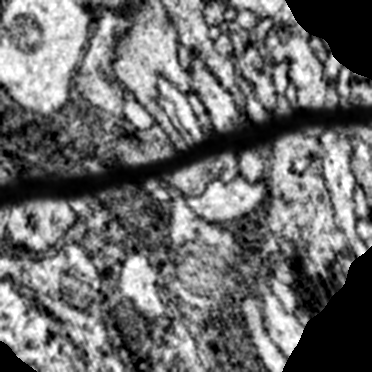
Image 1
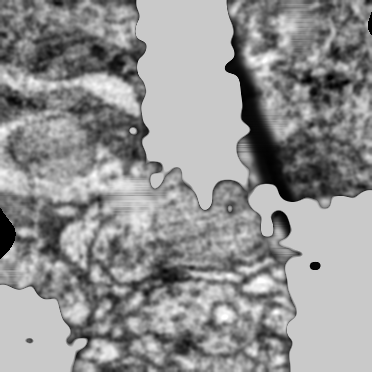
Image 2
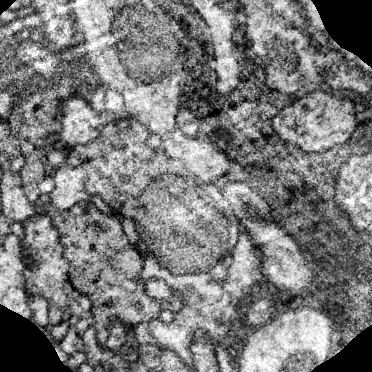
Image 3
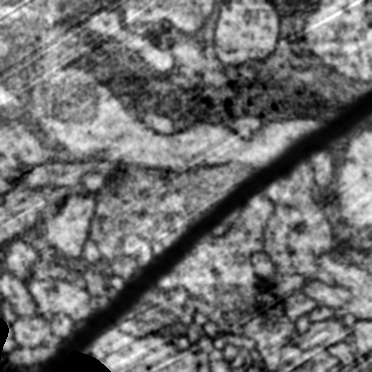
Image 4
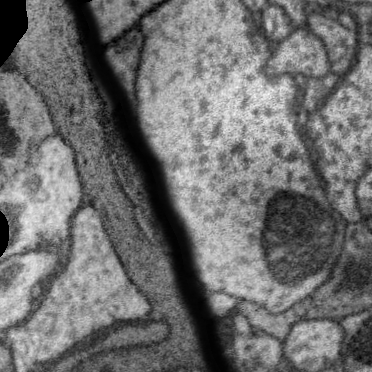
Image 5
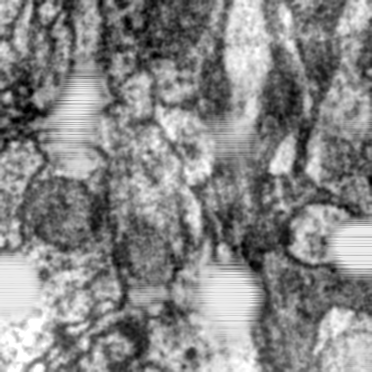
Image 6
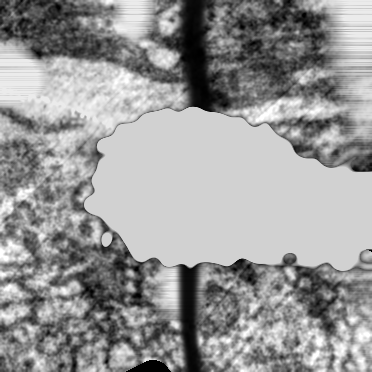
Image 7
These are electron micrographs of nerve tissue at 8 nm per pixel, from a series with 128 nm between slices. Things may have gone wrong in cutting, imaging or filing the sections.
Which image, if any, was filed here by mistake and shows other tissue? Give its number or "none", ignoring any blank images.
5

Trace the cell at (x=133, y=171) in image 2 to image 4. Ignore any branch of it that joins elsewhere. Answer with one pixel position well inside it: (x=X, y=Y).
(x=154, y=121)

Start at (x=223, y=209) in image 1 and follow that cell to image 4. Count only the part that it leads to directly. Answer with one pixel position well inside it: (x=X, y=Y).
(x=70, y=231)

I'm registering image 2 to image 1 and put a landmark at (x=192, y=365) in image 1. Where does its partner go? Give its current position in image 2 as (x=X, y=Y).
(x=1, y=73)

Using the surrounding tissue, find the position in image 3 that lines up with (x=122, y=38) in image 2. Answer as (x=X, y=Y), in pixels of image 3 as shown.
(x=262, y=25)

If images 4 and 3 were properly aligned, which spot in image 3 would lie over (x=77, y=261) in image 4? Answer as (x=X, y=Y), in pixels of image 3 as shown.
(x=35, y=151)

